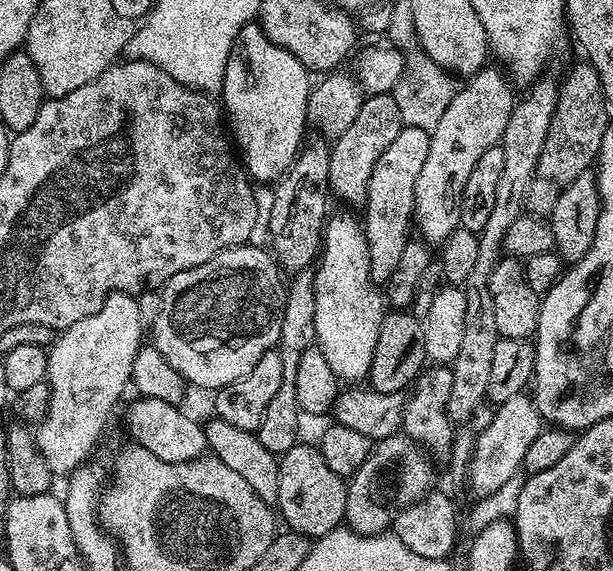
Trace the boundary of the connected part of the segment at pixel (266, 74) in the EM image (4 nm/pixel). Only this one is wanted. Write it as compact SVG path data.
M246 23L235 35L219 97L243 168L254 182L273 183L284 177L300 153L309 121L309 77L310 70L291 51L271 43L260 24Z

